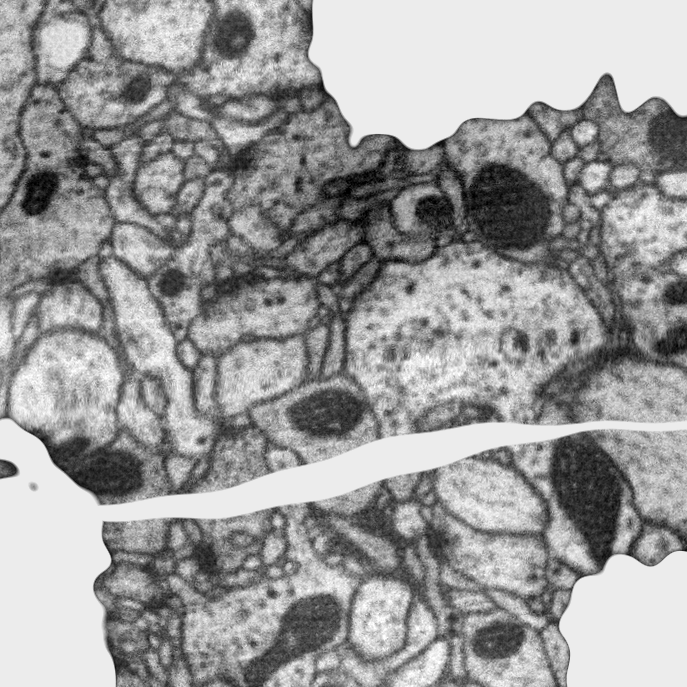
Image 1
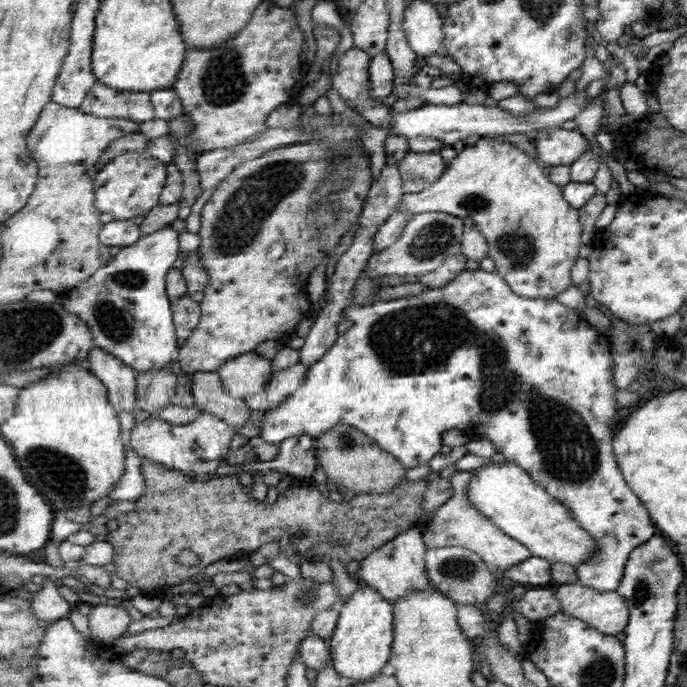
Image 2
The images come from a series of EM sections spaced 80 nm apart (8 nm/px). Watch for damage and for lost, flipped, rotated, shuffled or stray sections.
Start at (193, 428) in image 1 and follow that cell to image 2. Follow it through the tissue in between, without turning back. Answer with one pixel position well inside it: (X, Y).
(124, 303)

